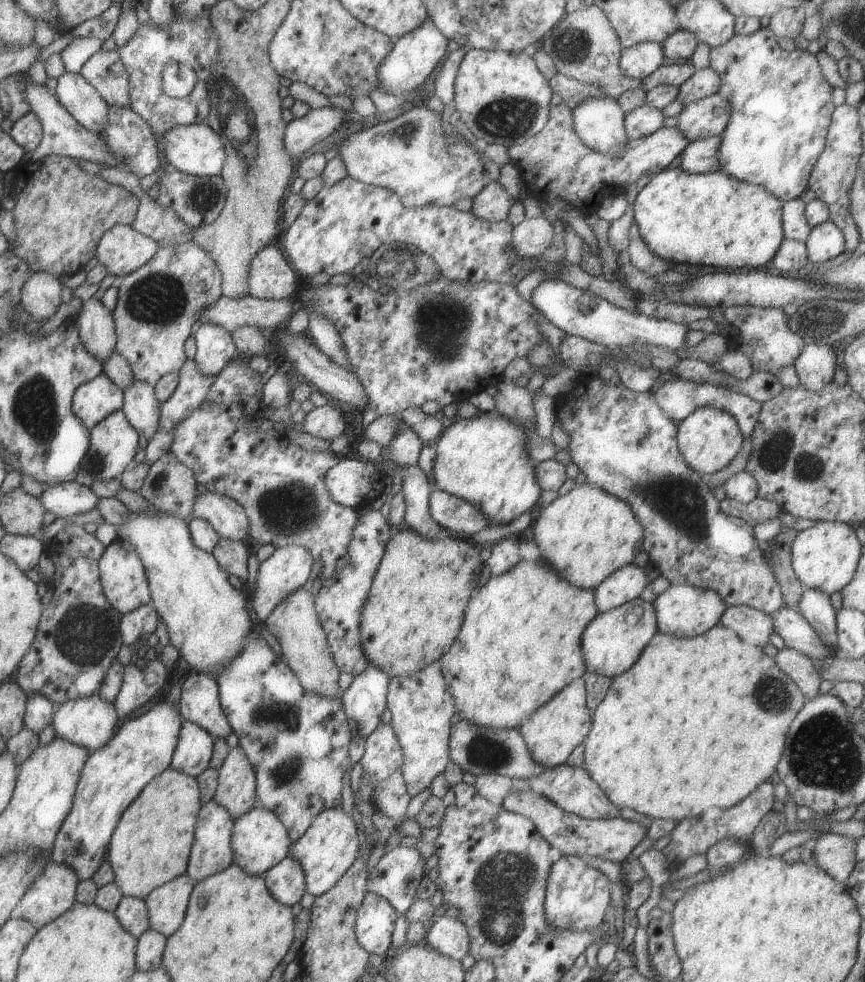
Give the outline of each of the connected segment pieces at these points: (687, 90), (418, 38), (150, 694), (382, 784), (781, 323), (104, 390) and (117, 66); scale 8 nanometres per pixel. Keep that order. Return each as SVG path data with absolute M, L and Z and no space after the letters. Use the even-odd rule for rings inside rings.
M712 67L696 69L696 72L678 87L680 92L677 100L683 106L697 103L701 98L718 93L720 85L720 76Z
M426 19L416 30L404 34L402 38L395 41L392 52L384 58L384 62L378 69L379 88L394 96L402 96L402 94L408 94L410 90L417 89L432 74L432 70L442 62L446 50L448 50L448 39L432 19Z
M153 657L153 660L143 667L140 663L135 662L130 662L125 667L122 688L113 702L119 718L131 714L134 710L156 698L158 692L166 685L166 678L168 678L166 669L167 667L162 663L162 660L158 660L158 657ZM150 672L156 674L154 684L144 682Z
M380 723L380 726L368 736L364 746L364 756L359 760L363 768L363 775L372 780L374 796L371 804L378 812L383 812L389 818L404 822L408 817L408 804L412 796L407 790L406 782L402 778L402 764L404 764L404 752L392 726Z
M731 306L724 309L724 316L738 330L738 335L733 336L735 349L750 358L753 362L753 370L756 372L776 374L778 370L784 370L786 366L794 366L796 358L802 354L806 346L804 339L788 328L789 315L784 313L783 308Z
M104 372L79 386L72 401L74 414L88 430L123 408L123 390Z
M119 49L98 50L78 72L98 90L109 106L131 108L129 74Z

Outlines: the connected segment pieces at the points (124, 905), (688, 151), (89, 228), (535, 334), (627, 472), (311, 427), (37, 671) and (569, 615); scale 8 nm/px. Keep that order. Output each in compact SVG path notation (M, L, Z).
M123 896L113 913L120 926L123 926L124 930L130 932L134 938L139 939L150 927L145 899Z
M713 136L689 142L682 150L679 167L688 174L708 174L720 170L720 158L718 148L722 142L721 136Z
M51 154L41 158L34 162L34 160L30 160L30 162L21 162L18 166L15 166L11 171L14 172L14 189L12 196L16 199L16 206L12 211L14 214L14 226L16 229L16 240L12 242L10 245L10 250L12 250L12 254L16 254L18 258L22 258L24 262L28 263L28 266L31 268L32 272L47 272L48 274L52 274L52 276L62 276L64 272L68 274L68 276L74 275L78 273L79 270L83 269L86 262L90 261L94 256L96 256L96 249L98 248L98 244L100 244L100 240L108 230L112 230L116 224L121 225L131 225L134 224L134 220L136 220L136 212L138 212L139 200L138 197L132 193L129 189L124 188L124 186L120 186L117 183L110 183L107 180L104 180L99 174L92 175L80 168L78 165L79 159L65 156L58 156L55 154Z
M441 274L436 280L432 280L428 284L416 286L416 288L412 288L411 290L399 288L390 291L386 295L378 290L372 290L367 284L360 282L359 279L353 279L345 286L330 283L310 285L310 289L302 292L302 299L304 300L302 306L308 308L308 310L316 310L324 318L328 318L332 322L332 326L336 327L338 334L342 337L342 342L344 342L344 350L348 354L348 360L352 364L352 370L354 370L354 374L358 377L358 380L364 386L364 390L368 393L369 405L362 412L364 414L364 426L376 420L380 415L400 415L401 412L404 412L410 406L421 407L428 400L434 400L442 406L449 404L453 400L457 402L467 400L471 394L484 391L490 382L500 381L506 367L511 362L514 362L516 358L528 358L528 354L532 354L532 350L536 346L540 346L542 342L546 342L537 326L539 320L538 309L530 300L524 300L518 294L516 286L512 286L512 284L486 281L474 283L454 281L445 277L444 274Z
M582 372L578 374L570 392L560 394L554 399L557 407L556 423L554 426L558 426L563 432L569 434L570 441L567 450L570 452L571 461L578 466L580 472L584 472L588 484L598 486L598 488L601 488L604 492L608 492L608 494L616 496L616 498L620 498L620 500L624 500L624 502L628 502L628 506L632 508L636 520L638 520L642 528L644 528L642 550L648 552L649 560L652 564L660 568L660 574L665 576L671 585L689 584L700 587L702 590L714 590L716 594L720 594L720 598L722 598L724 604L727 604L728 607L744 604L769 615L787 606L780 583L775 579L773 570L770 570L770 566L768 566L768 562L766 562L762 545L754 536L753 526L750 526L741 518L727 515L719 507L720 501L715 498L713 489L704 482L702 475L692 470L691 466L688 466L677 441L678 426L674 424L674 420L664 414L663 410L660 410L660 406L656 404L654 394L651 390L634 392L630 390L630 388L626 388L622 382L613 385L607 382L605 383L598 374L588 375Z
M329 403L322 407L314 407L306 415L303 425L304 431L308 434L332 441L343 433L346 428L346 418L340 409Z
M73 523L66 524L48 546L52 546L50 560L56 568L51 581L47 583L47 591L41 598L43 610L34 642L18 665L16 680L27 696L40 694L59 706L67 700L78 700L99 694L106 670L118 658L123 640L120 628L121 614L112 608L106 598L99 575L99 560L106 550L104 544L95 534L90 534L83 526Z
M542 557L534 562L520 560L506 574L492 575L482 588L476 589L468 602L456 642L439 660L442 674L452 689L456 712L462 720L476 726L519 729L531 714L587 671L580 640L588 623L598 613L595 590L572 586Z

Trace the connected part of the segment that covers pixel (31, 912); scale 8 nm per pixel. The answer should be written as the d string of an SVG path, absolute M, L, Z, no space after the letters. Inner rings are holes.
M50 860L41 875L36 877L32 886L26 890L26 894L20 899L20 916L22 919L29 920L38 928L46 926L49 922L54 922L69 908L74 906L77 897L77 886L79 883L78 875L73 868L65 864L56 864Z

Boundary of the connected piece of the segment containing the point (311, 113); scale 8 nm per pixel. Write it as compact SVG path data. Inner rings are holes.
M331 107L310 109L302 118L287 123L284 150L290 158L296 159L317 142L322 142L337 132L348 118L349 112Z

